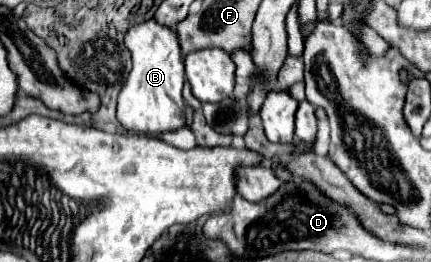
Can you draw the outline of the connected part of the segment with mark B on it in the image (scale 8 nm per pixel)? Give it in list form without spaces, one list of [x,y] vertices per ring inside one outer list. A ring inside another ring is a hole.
[[[146,20],[128,30],[126,46],[132,52],[132,70],[118,96],[116,120],[122,132],[164,134],[176,132],[182,126],[186,126],[184,118],[186,102],[182,98],[184,66],[176,34],[154,20]]]

